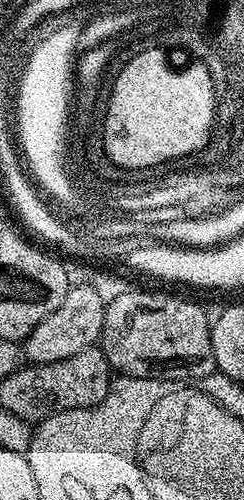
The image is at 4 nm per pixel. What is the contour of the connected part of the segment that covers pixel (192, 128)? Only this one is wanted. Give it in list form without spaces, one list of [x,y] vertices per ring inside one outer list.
[[[147,59],[132,62],[119,79],[107,122],[108,149],[116,161],[128,165],[131,171],[138,171],[163,157],[171,158],[171,154],[203,146],[212,140],[216,128],[214,83],[206,66],[190,63],[185,69],[172,69],[168,62],[164,62],[159,69],[143,69],[143,61]]]

